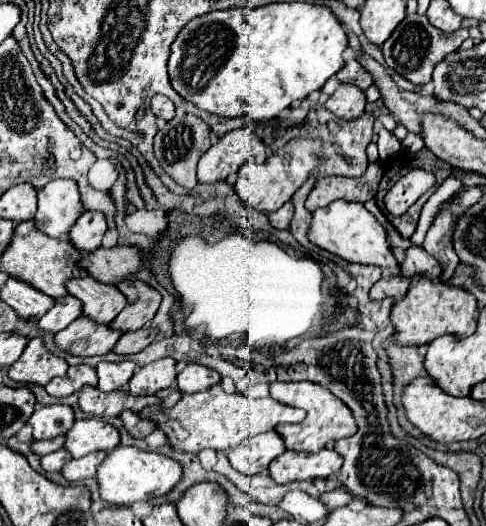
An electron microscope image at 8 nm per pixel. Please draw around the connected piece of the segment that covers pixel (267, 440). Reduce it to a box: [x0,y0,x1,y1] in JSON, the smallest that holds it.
[229,431,285,475]

